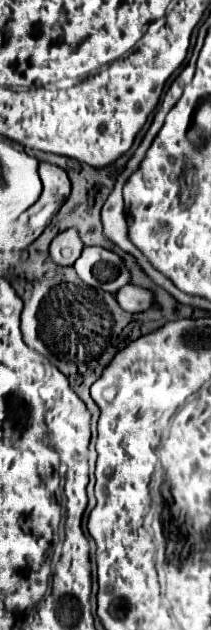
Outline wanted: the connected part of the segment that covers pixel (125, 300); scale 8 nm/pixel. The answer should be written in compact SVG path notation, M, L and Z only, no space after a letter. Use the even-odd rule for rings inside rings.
M127 284L125 288L121 288L117 294L115 294L119 306L125 310L125 312L143 312L151 306L151 292L139 288L139 286L133 286L133 284Z

